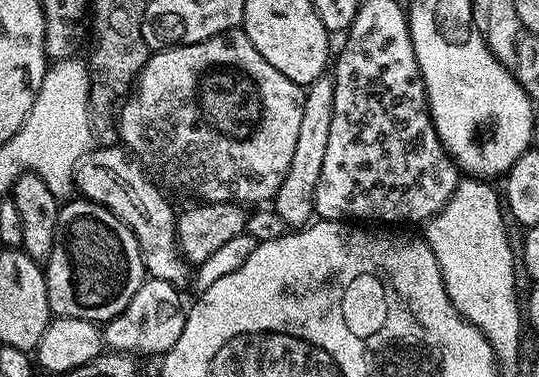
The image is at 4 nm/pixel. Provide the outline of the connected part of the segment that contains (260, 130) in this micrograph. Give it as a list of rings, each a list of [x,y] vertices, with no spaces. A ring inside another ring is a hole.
[[[242,30],[196,44],[167,46],[148,55],[129,95],[122,101],[117,112],[119,139],[122,147],[148,173],[154,174],[164,189],[196,196],[199,202],[235,201],[242,206],[259,206],[264,203],[262,200],[274,201],[285,174],[289,174],[301,127],[303,93],[300,85],[285,78],[281,70],[273,70],[257,54],[257,46],[249,42]]]

